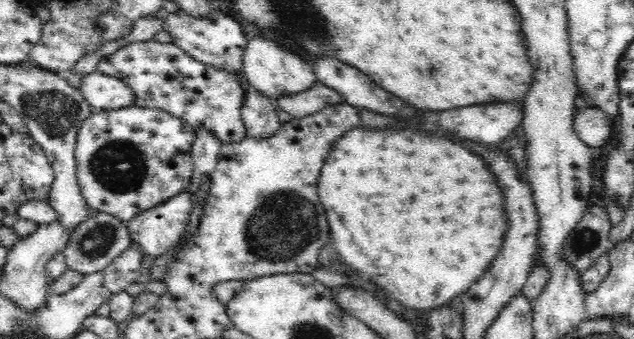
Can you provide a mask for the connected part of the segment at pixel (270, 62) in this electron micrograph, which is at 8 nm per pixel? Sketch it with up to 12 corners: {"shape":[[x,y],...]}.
{"shape":[[256,36],[242,71],[274,104],[317,83],[307,57]]}

